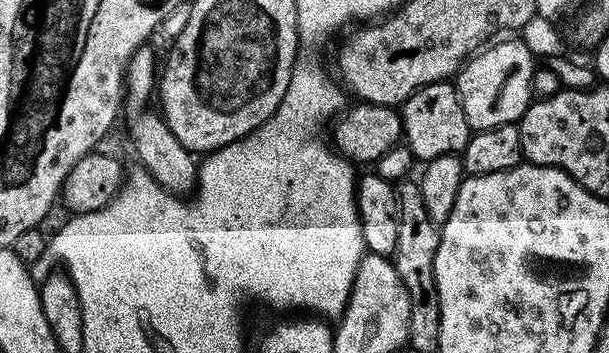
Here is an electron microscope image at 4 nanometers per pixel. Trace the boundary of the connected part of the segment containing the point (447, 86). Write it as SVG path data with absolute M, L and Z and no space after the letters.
M451 80L430 83L414 95L410 95L402 106L404 119L403 140L417 162L427 163L442 155L463 154L470 136L470 126L460 102L460 93Z

